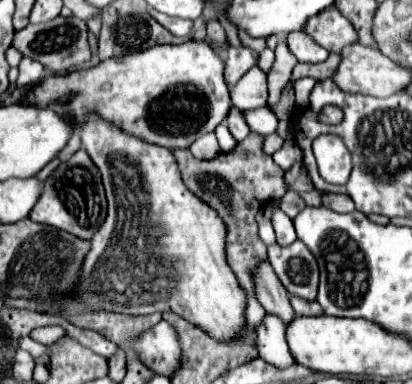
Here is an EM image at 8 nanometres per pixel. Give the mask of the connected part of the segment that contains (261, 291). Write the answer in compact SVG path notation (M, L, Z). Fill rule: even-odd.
M268 258L262 260L252 270L252 282L254 282L256 300L264 306L264 310L270 312L270 314L280 316L284 320L284 324L290 324L290 320L296 316L292 306L290 306L290 294L280 284L280 280L274 274Z

